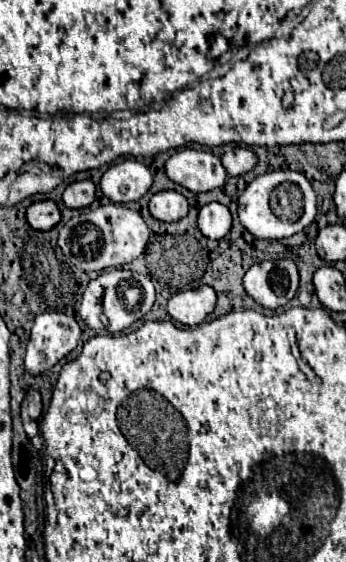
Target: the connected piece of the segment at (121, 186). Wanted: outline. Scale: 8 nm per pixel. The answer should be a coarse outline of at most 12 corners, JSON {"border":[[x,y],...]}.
{"border":[[138,160],[112,164],[102,194],[118,204],[140,200],[152,174]]}

